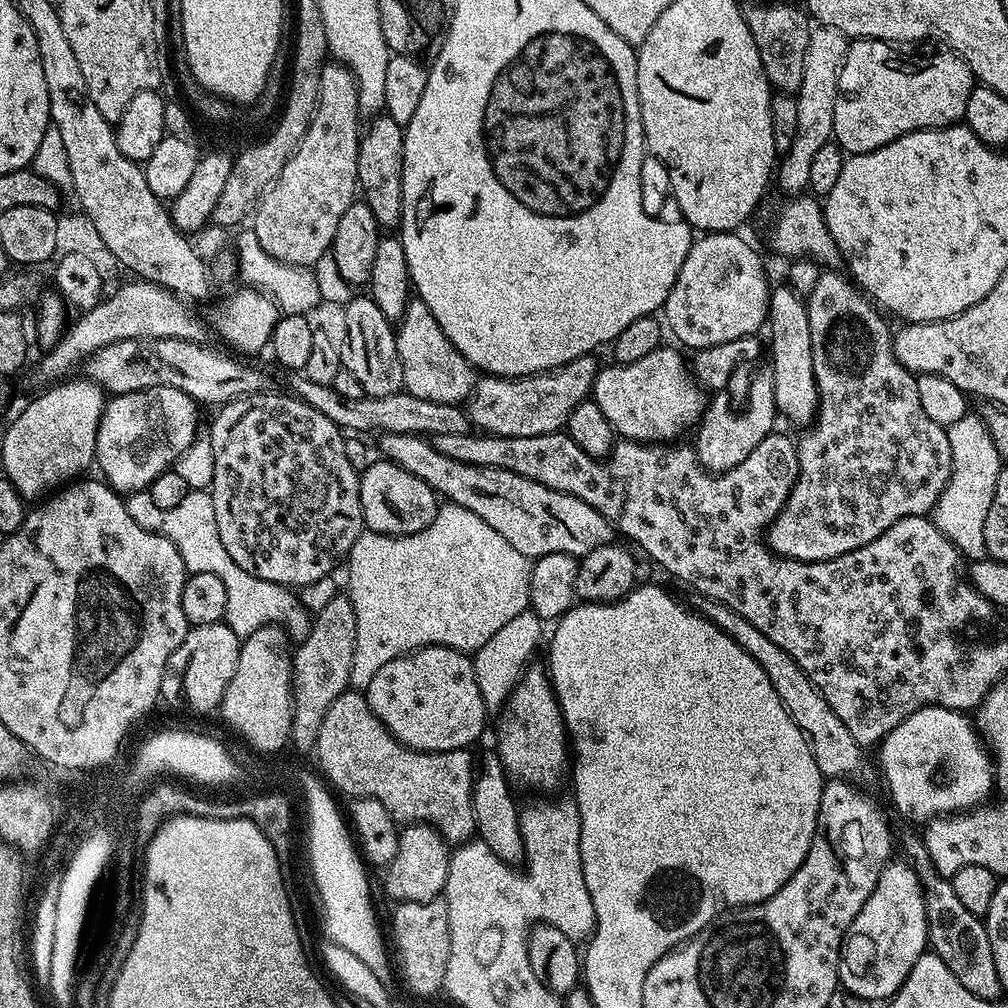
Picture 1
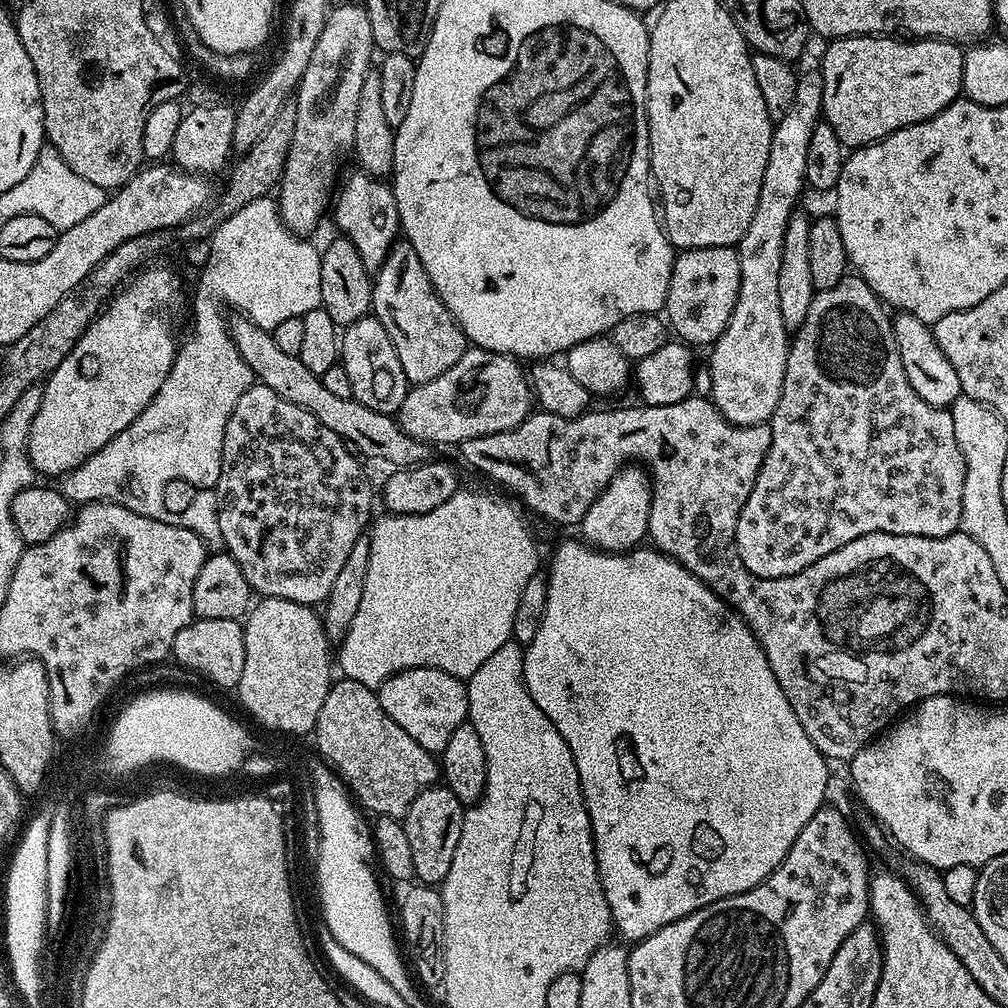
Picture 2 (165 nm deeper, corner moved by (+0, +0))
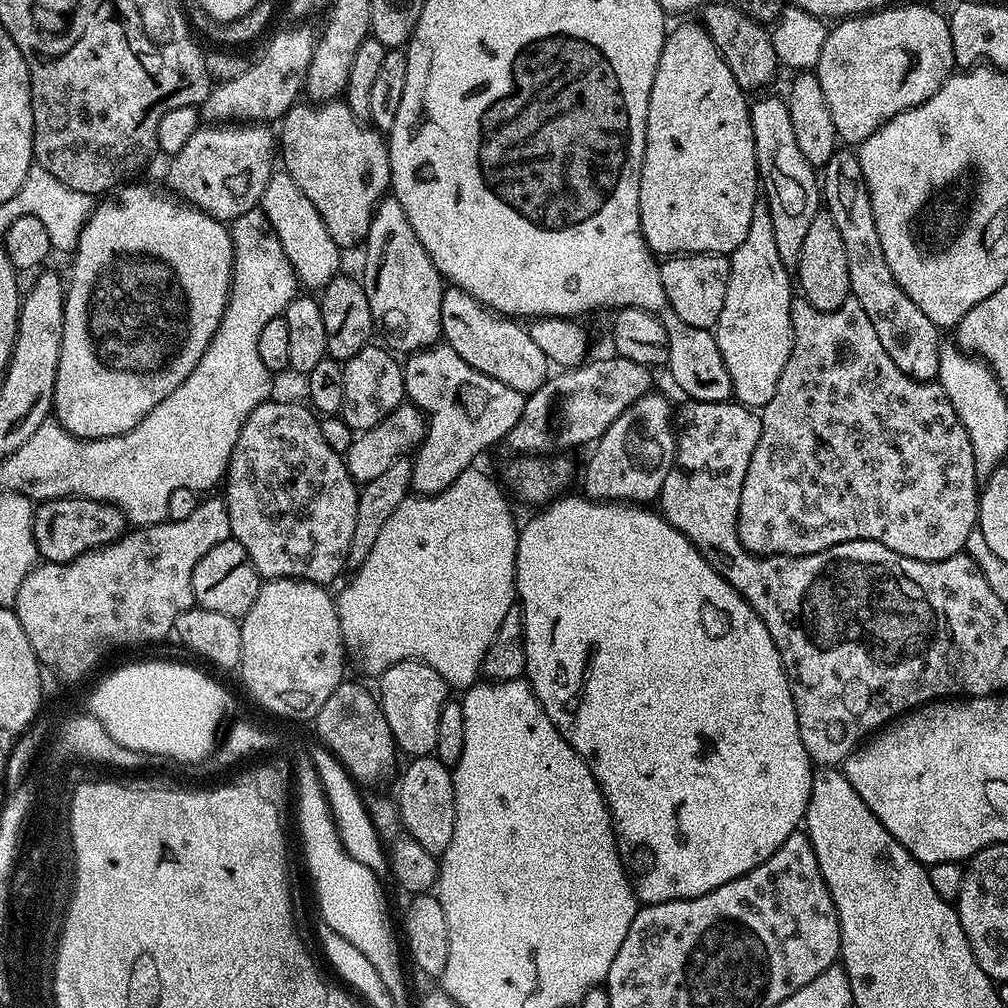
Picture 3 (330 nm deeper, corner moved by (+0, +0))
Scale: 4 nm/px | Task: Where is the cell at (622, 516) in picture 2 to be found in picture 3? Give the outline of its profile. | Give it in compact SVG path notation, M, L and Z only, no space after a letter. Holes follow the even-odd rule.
M649 394L642 397L641 400L629 406L625 412L622 413L619 418L614 421L610 426L610 430L606 430L606 434L601 436L598 443L595 445L596 453L592 456L592 461L588 464L588 469L584 472L584 489L582 489L583 495L589 500L597 502L627 502L633 506L648 506L651 505L651 500L661 495L664 490L664 483L666 478L670 474L670 470L674 466L676 458L676 450L678 447L677 441L674 439L674 432L668 429L668 404L662 397L656 396L657 394Z

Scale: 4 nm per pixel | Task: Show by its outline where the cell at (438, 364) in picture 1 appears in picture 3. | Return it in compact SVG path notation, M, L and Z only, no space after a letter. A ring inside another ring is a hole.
M385 198L376 207L367 248L362 277L364 293L370 302L373 321L379 327L381 324L388 335L387 347L403 354L415 354L433 347L443 333L442 298L446 281L422 246L418 234L414 234L406 210L402 210L395 198Z

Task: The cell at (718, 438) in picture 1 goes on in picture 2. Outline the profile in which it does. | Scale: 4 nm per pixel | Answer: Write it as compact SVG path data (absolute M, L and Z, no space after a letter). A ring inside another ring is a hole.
M819 71L803 73L794 94L794 103L790 110L786 110L786 118L775 121L758 206L738 245L740 289L734 314L730 314L726 330L711 345L712 357L706 361L712 383L712 403L731 424L741 424L744 428L768 424L782 394L790 347L790 329L782 322L782 309L778 307L782 238L786 238L786 226L797 211L800 195L806 192L806 150L810 147L814 126L821 123L823 111L823 75Z

